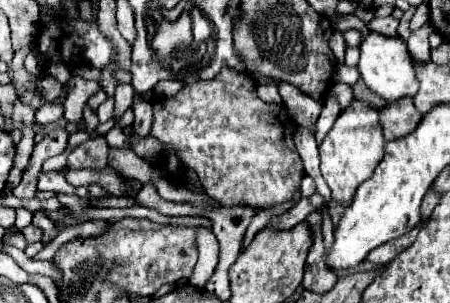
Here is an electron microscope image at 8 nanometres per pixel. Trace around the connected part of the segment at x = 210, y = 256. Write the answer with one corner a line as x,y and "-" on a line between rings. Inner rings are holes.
204,227
196,229
196,245
200,251
200,259
198,259
198,265
188,281
194,287
202,287
210,279
210,273
214,273
214,265
218,263
220,245
218,245
214,233
210,229
204,229

